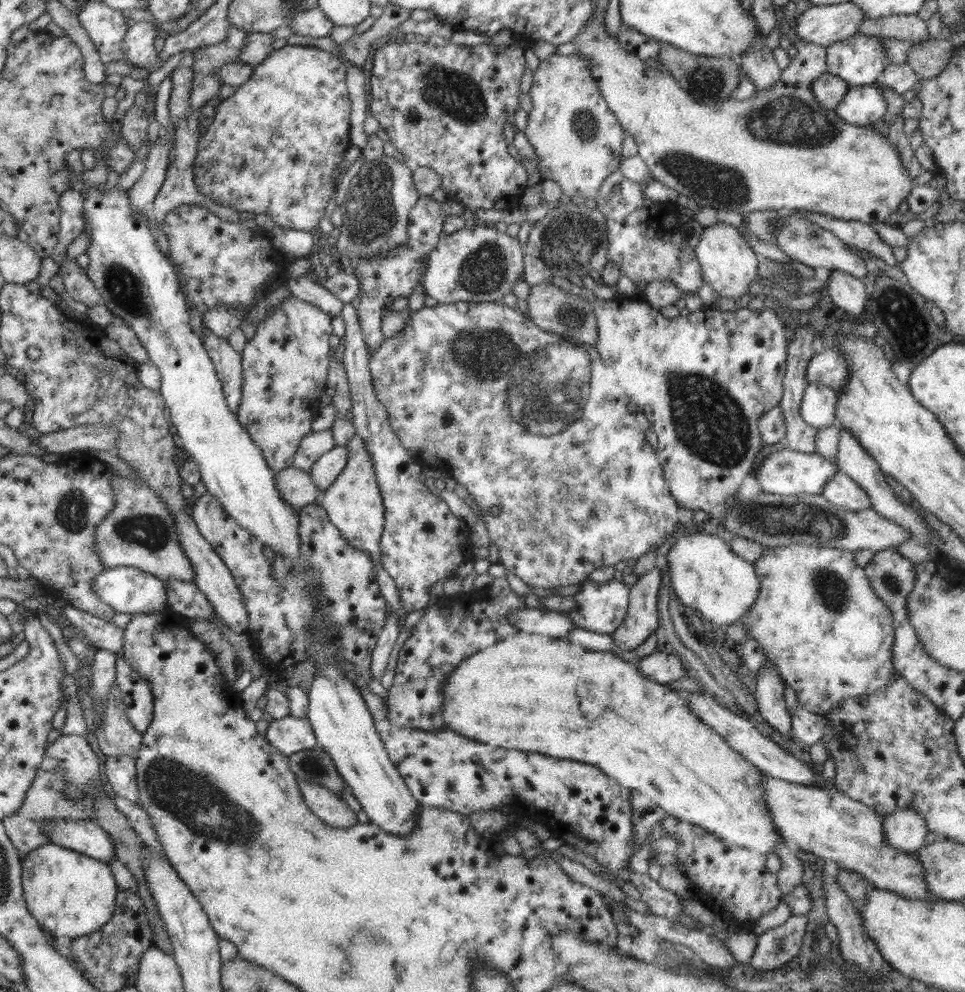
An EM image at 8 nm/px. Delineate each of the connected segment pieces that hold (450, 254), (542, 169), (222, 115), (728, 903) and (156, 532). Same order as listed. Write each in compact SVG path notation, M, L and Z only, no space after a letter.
M476 223L472 229L460 229L444 235L440 242L430 251L428 266L423 276L424 293L440 304L455 302L494 302L513 292L518 280L523 280L524 255L518 239L502 233L492 224Z
M552 54L542 60L533 74L533 84L530 88L532 109L528 112L528 123L523 130L528 143L536 153L537 170L540 179L550 179L557 182L565 196L584 196L596 199L602 182L619 169L622 161L624 130L614 113L608 108L605 98L594 82L590 73L590 59L578 54L560 56Z
M284 46L275 50L254 68L254 74L250 76L245 84L238 87L236 92L226 97L216 108L214 120L202 133L198 142L198 154L192 165L194 182L198 190L222 206L228 206L238 212L252 211L252 214L266 214L272 218L276 225L284 228L310 231L319 226L321 218L324 217L324 209L333 196L336 195L341 176L338 166L342 162L344 153L351 146L349 140L351 100L349 99L346 85L346 65L344 65L334 54L324 52L314 46Z
M666 814L661 819L660 828L662 833L669 832L677 838L677 862L685 877L696 884L693 887L695 898L716 909L719 915L732 914L733 920L742 925L748 920L766 916L780 904L782 894L777 885L777 875L766 868L765 856L744 847L727 845L710 831L672 815Z
M117 472L113 474L111 484L116 504L106 520L98 524L94 534L104 567L132 566L164 581L176 579L192 583L195 577L192 562L179 545L176 521L164 501L150 488Z

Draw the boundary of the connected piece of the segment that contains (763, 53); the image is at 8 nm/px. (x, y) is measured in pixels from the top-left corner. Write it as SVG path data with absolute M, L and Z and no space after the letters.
M754 44L754 50L748 50L741 58L741 72L760 92L776 86L776 82L782 78L773 52L766 44Z

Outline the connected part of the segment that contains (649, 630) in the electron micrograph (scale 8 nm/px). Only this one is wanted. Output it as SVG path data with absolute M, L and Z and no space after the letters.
M655 566L653 570L638 576L631 586L624 621L612 633L615 642L612 652L617 656L622 651L633 651L650 635L659 631L657 602L661 578L662 572Z

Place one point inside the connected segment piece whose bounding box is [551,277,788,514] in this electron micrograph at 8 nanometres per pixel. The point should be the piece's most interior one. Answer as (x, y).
(727, 371)

